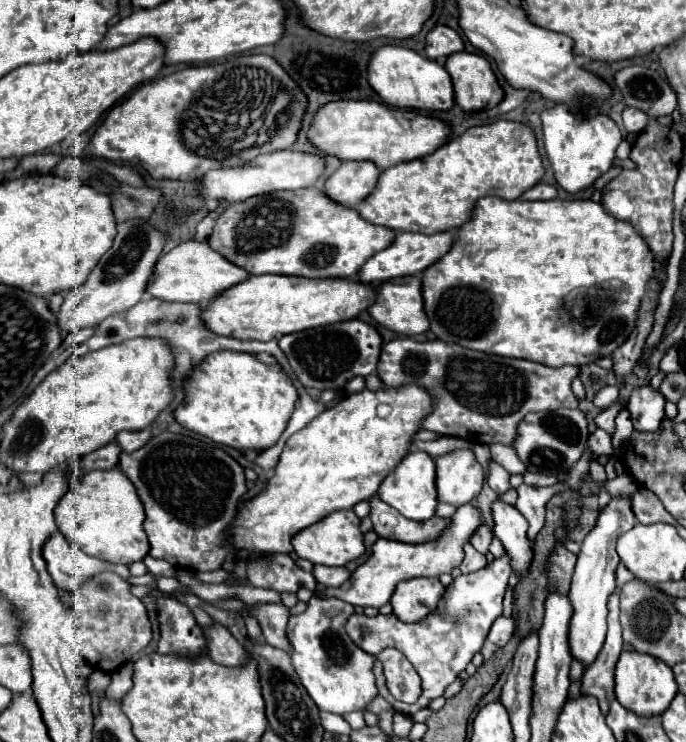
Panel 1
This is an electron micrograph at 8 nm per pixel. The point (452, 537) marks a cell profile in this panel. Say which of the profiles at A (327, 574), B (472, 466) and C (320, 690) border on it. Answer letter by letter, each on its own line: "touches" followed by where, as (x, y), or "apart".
A: touches (341, 584)
B: touches (465, 503)
C: touches (335, 597)

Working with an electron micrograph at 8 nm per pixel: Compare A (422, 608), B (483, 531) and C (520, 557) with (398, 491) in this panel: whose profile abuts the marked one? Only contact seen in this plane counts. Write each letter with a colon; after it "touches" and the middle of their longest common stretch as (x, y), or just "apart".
A: apart
B: apart
C: apart

